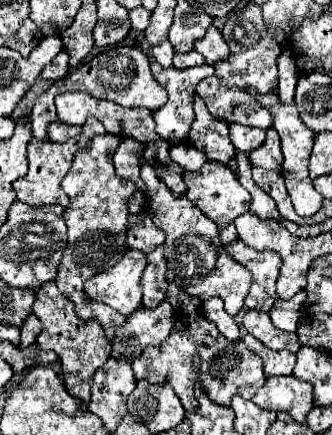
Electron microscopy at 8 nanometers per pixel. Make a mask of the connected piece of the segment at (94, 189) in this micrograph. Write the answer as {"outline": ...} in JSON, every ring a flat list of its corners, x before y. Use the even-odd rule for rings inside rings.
{"outline":[[111,134,95,136,87,150,83,148,77,152,77,156,71,164,71,170,61,180,61,188,71,198,71,204,65,210,69,242,63,252,63,260,59,264,59,272,55,278,57,288,69,300,75,302,77,316,83,320,97,318,105,328,107,340,111,340,115,334,115,328,123,324,119,314,106,304,99,303,96,306,97,310,81,310,81,306,85,302,89,302,83,292,85,280,89,280,91,276,101,274,105,270,111,270,127,252,127,216,129,216,127,200,131,198,131,194,137,188,133,188,133,182,125,182,125,180,117,178,117,174,115,174,111,158,113,158,113,152,117,150,119,142,121,142,121,138,111,136]]}

